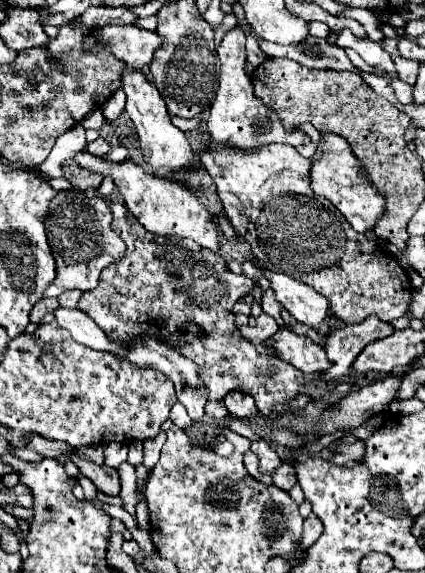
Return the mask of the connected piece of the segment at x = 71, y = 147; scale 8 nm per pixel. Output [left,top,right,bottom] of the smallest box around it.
[41,123,86,177]

